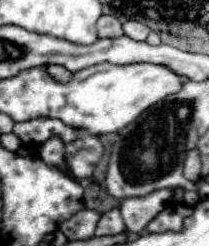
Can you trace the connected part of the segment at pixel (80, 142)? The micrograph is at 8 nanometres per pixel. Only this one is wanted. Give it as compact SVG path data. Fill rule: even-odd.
M81 135L65 145L65 163L77 179L91 177L101 157L103 157L103 145L99 137Z

